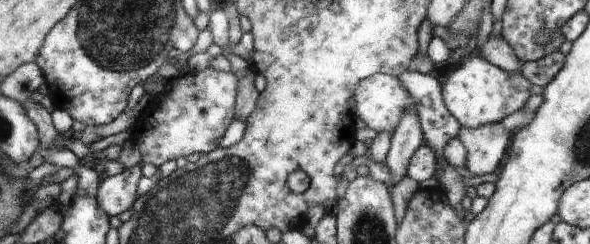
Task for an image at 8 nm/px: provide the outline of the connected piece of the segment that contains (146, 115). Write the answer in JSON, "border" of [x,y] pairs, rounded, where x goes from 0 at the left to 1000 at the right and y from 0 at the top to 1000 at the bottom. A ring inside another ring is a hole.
{"border":[[[359,275],[342,291],[320,287],[286,332],[286,361],[261,422],[229,467],[227,504],[220,520],[220,574],[231,590],[241,639],[239,672],[258,672],[268,684],[283,656],[315,648],[322,631],[349,631],[369,602],[373,566],[397,467],[397,402],[400,393],[400,311],[397,295],[373,295]]]}

